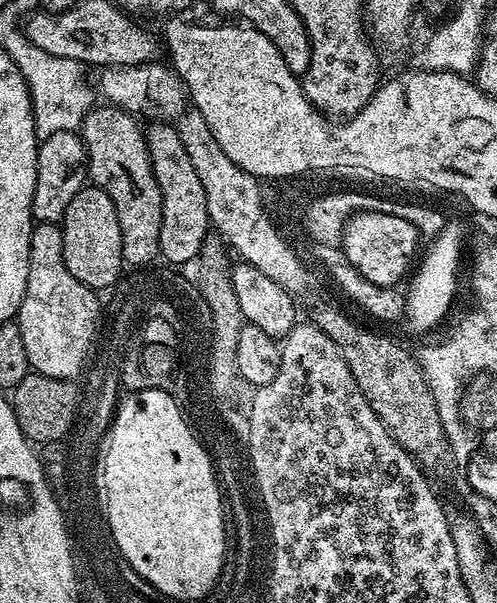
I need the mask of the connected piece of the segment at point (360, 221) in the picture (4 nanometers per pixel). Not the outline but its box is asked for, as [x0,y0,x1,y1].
[340,212,419,285]

